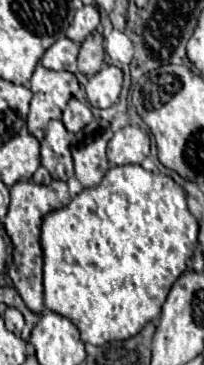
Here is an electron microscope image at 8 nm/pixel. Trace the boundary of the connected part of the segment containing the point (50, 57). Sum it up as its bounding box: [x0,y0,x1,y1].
[42,37,80,71]

